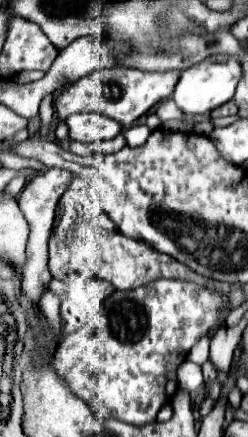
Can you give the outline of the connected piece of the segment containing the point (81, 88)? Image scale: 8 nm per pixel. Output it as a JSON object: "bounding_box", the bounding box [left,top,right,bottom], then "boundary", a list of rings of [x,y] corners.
{"bounding_box":[56,68,178,128],"boundary":[[[104,68],[80,78],[78,82],[72,82],[60,94],[56,94],[56,112],[60,120],[66,120],[70,114],[78,114],[78,112],[98,112],[128,128],[142,114],[146,114],[154,104],[170,98],[176,82],[178,82],[176,70],[140,72],[140,70],[126,70],[126,68]]]}

